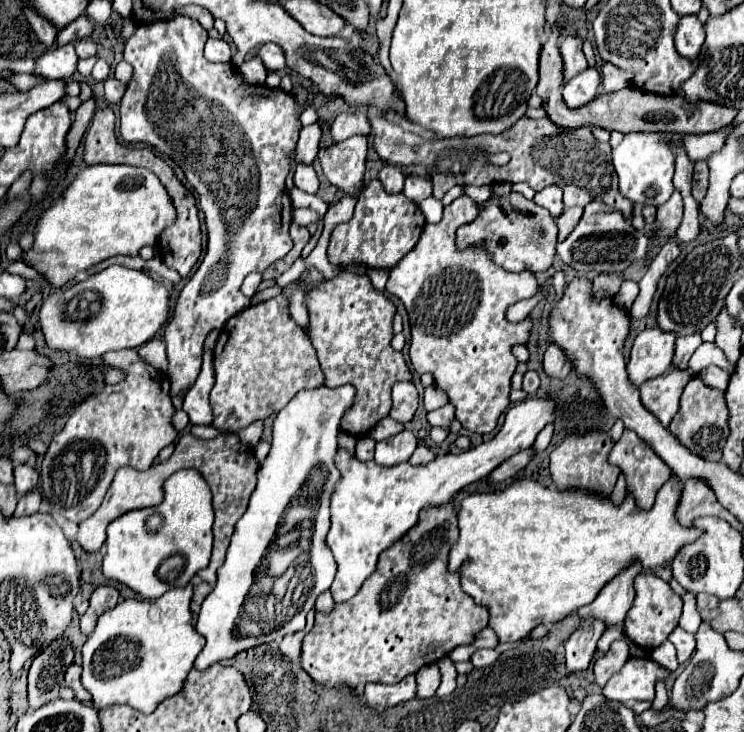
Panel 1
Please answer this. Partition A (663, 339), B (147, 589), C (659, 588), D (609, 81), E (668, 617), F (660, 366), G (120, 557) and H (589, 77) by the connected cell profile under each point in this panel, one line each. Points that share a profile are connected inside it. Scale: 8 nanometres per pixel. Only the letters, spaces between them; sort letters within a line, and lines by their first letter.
A F
B G
C E
D
H

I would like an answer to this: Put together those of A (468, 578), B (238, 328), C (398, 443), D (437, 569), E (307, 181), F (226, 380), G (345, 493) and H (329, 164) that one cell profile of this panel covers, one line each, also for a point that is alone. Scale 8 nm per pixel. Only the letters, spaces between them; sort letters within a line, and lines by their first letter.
A
B F
C
D
E
G
H

